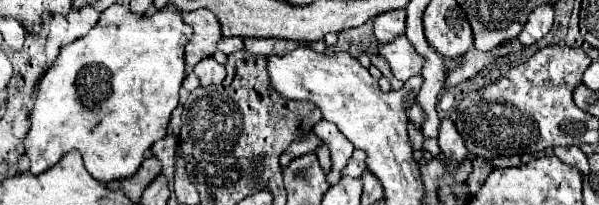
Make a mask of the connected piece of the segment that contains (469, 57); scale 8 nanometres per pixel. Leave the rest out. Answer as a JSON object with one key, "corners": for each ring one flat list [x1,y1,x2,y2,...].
{"corners":[[512,41,512,43,508,43,508,45,500,47,500,49,494,49,494,51,490,51,490,53,478,53,478,49,472,47,472,49,462,57,462,65,448,73,448,79,446,79,446,83,444,83,442,89,454,87,454,85,458,85,458,83,462,83,462,81,472,79,474,75,478,75,484,67,488,67,488,65,490,65,492,61,496,61,498,57,504,57,504,55,510,55,510,53,518,53,520,49,522,49,520,41]]}

